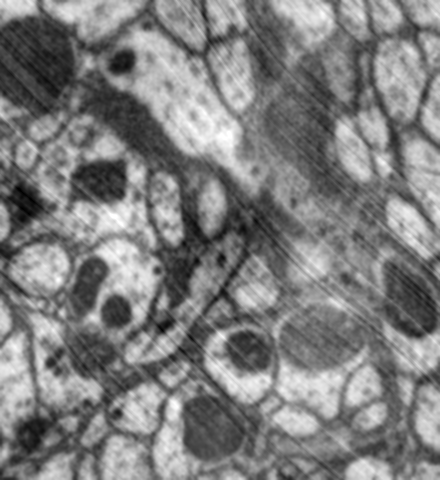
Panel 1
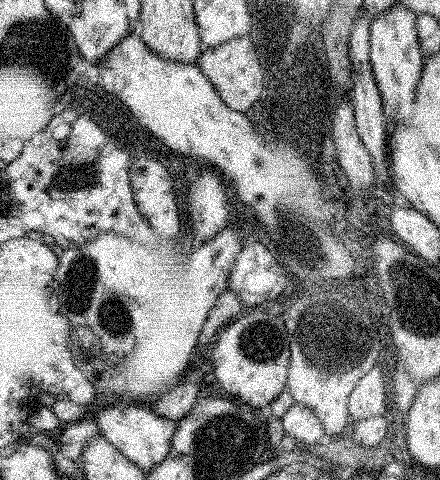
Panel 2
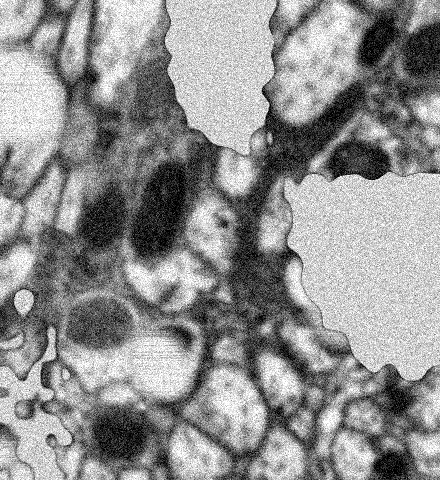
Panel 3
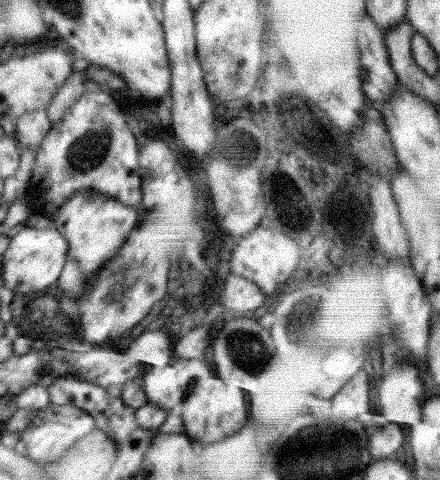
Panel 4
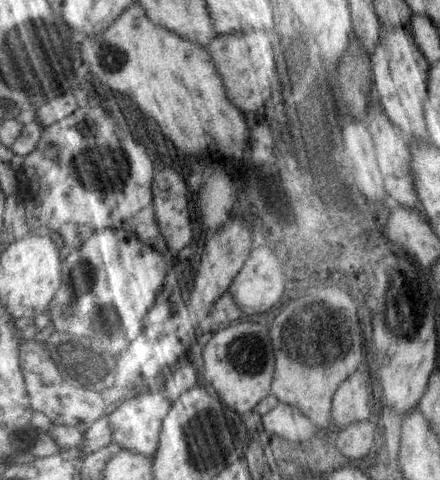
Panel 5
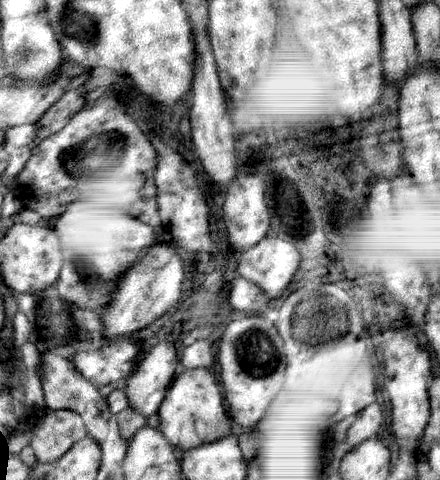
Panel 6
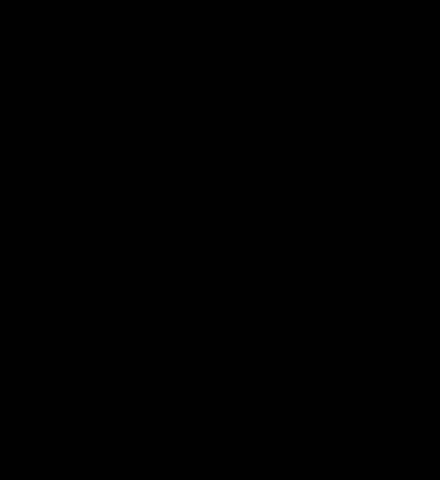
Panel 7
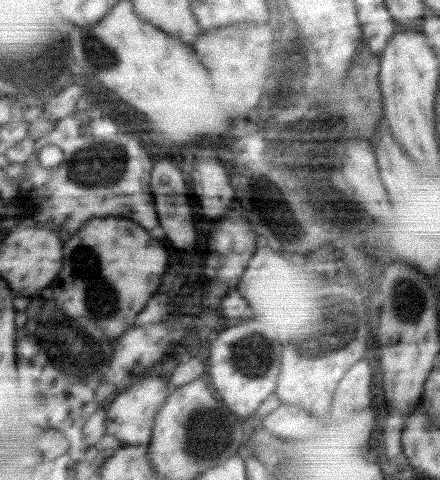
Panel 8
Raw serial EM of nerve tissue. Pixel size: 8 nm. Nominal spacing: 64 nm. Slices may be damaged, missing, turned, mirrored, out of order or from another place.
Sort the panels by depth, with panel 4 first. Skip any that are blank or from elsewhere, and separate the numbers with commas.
4, 6, 3, 8, 5, 1, 2

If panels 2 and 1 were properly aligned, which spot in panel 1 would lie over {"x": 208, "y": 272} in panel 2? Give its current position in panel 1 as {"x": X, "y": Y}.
{"x": 204, "y": 281}

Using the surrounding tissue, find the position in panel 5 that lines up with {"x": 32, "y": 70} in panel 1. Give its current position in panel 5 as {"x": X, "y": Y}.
{"x": 38, "y": 71}

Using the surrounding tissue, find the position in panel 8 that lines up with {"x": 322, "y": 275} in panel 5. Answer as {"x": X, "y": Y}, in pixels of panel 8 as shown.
{"x": 327, "y": 274}

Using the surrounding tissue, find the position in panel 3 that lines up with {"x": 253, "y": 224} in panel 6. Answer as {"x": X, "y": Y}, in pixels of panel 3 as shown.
{"x": 199, "y": 227}

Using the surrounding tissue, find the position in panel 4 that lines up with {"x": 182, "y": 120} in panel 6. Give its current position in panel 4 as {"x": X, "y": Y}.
{"x": 163, "y": 121}

